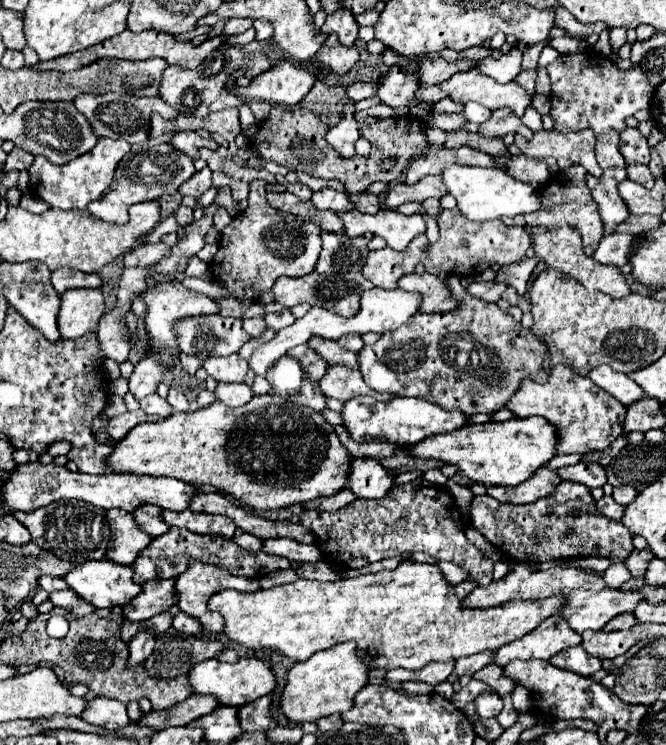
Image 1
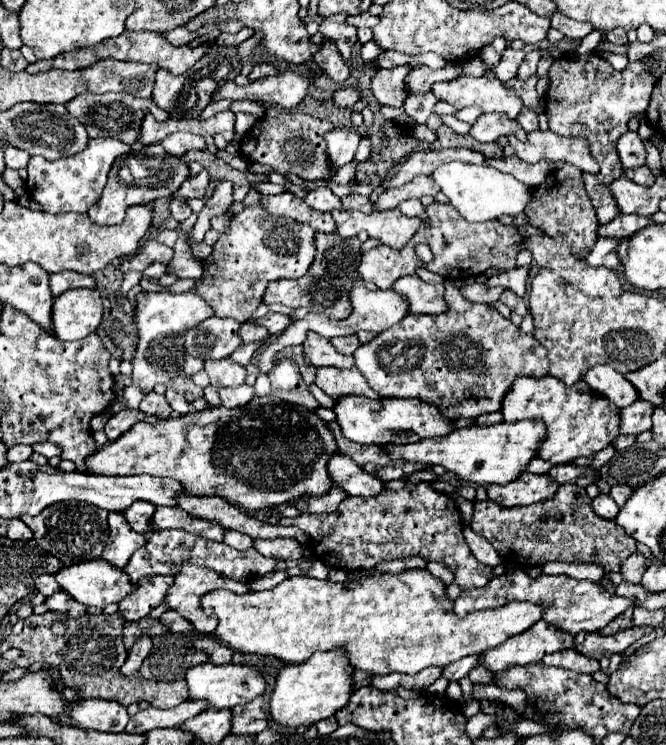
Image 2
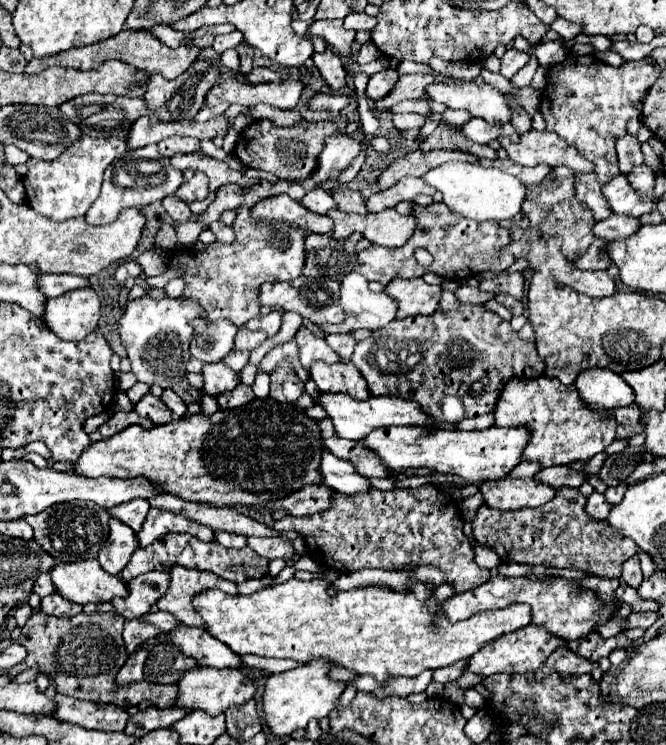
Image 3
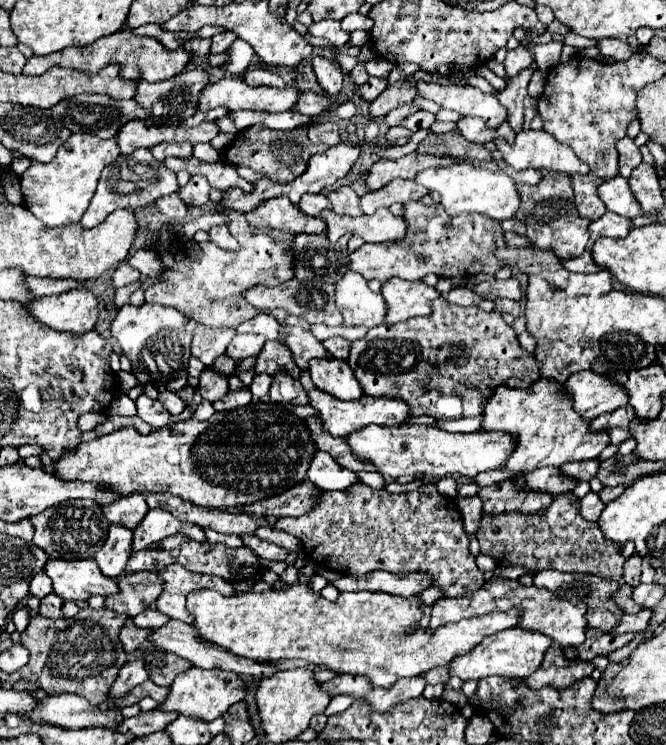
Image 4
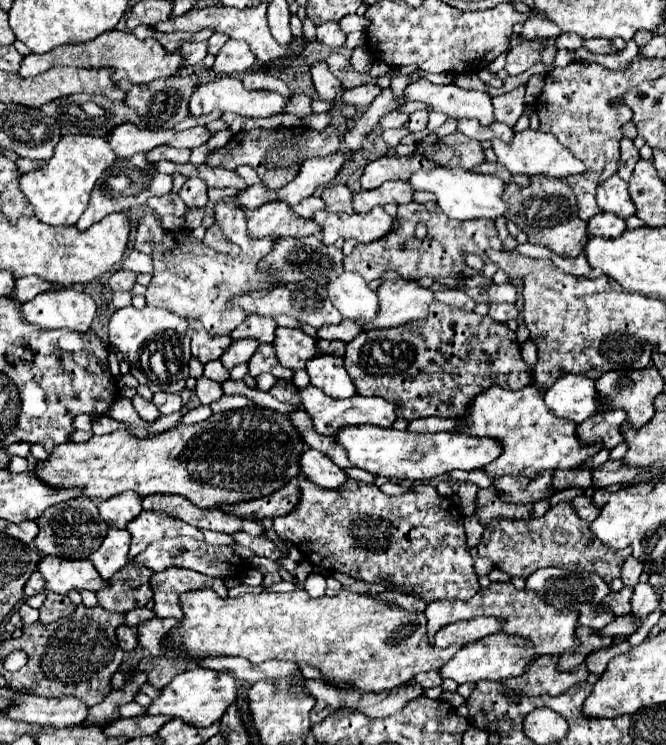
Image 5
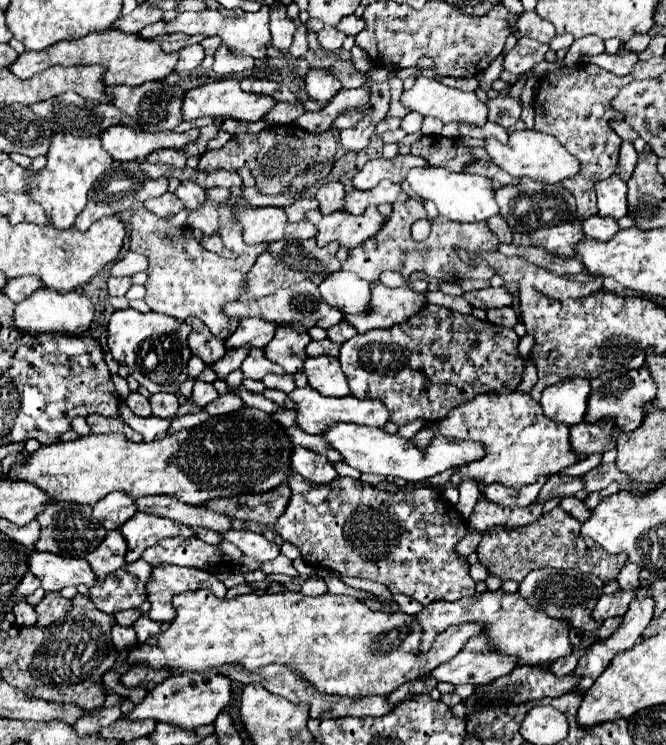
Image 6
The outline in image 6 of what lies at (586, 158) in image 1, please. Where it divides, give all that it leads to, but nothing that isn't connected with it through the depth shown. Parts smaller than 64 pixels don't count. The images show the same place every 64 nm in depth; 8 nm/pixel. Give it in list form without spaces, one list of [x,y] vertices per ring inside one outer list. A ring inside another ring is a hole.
[[[520,130],[512,132],[508,144],[500,144],[496,138],[486,140],[486,150],[496,166],[506,170],[508,174],[522,178],[534,178],[548,184],[558,184],[564,178],[576,176],[580,172],[580,162],[550,134],[540,134],[538,130]]]

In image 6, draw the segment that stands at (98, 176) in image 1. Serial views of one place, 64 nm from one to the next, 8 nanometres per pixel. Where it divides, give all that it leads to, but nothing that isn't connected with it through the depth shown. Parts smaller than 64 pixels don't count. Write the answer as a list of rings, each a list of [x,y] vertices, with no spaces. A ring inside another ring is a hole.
[[[58,134],[52,140],[52,148],[48,150],[48,164],[36,176],[32,176],[26,184],[28,194],[36,204],[40,204],[56,228],[72,228],[76,216],[84,210],[88,202],[88,190],[94,180],[112,164],[112,156],[102,148],[100,138],[96,136],[72,136]]]

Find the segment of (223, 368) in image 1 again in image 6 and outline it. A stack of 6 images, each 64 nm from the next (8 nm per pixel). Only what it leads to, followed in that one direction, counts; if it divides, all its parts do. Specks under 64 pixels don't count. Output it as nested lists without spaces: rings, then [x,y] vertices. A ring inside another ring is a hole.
[[[196,380],[196,384],[194,384],[194,392],[192,392],[192,398],[194,398],[194,402],[196,402],[200,408],[204,408],[206,404],[210,404],[212,400],[218,398],[218,392],[216,392],[214,384],[208,384],[208,382],[202,382],[202,380]]]

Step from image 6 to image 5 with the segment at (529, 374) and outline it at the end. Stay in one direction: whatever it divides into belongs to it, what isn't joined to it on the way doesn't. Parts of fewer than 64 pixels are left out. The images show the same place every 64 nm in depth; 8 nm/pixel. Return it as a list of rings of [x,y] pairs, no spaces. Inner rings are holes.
[[[530,338],[520,346],[520,352],[522,352],[524,362],[526,362],[530,368],[534,368],[534,364],[536,364],[536,346],[534,346],[534,342],[532,342]]]

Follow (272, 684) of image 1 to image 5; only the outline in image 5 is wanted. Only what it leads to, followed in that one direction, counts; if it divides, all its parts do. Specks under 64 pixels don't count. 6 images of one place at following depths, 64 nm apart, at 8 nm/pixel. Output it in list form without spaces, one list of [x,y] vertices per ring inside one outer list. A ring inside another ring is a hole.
[[[194,666],[194,668],[174,676],[172,682],[166,688],[162,688],[160,698],[156,698],[150,704],[148,712],[182,718],[182,720],[188,720],[188,724],[210,726],[222,718],[222,714],[228,710],[230,704],[234,704],[236,694],[238,694],[238,686],[232,676],[226,676],[224,672],[214,672],[214,670]]]

